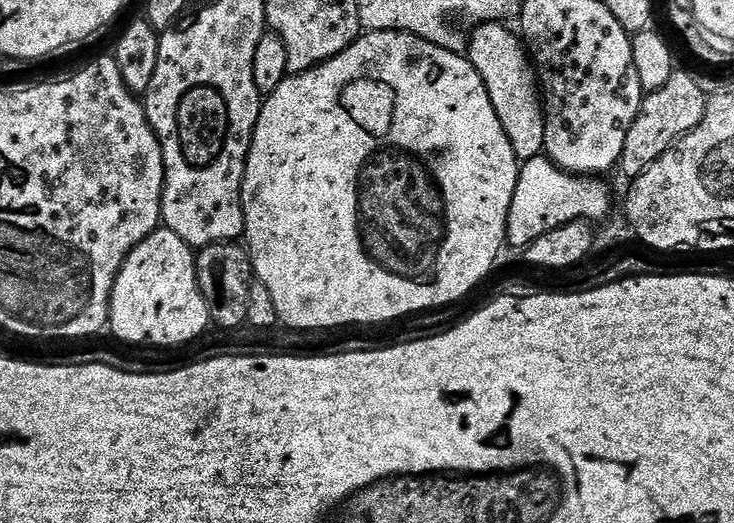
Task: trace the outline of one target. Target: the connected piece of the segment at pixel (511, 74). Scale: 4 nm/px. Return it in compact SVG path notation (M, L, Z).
M504 22L477 24L471 29L466 55L474 70L478 70L482 82L486 82L498 122L502 122L502 130L506 130L506 138L510 138L510 146L514 146L514 154L523 162L543 153L546 138L544 106L528 49L523 39L508 28L511 27Z

